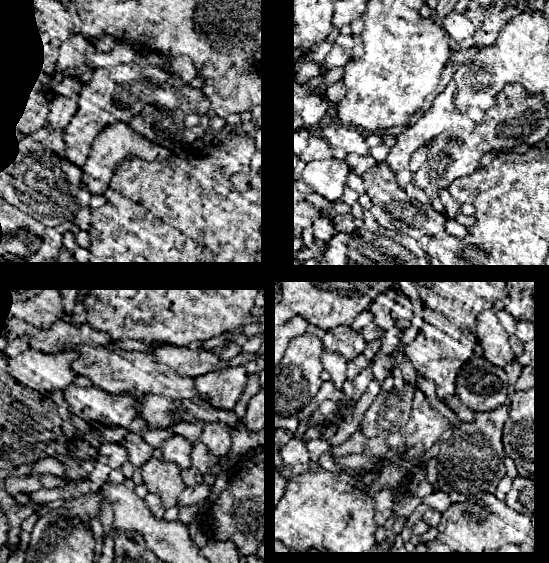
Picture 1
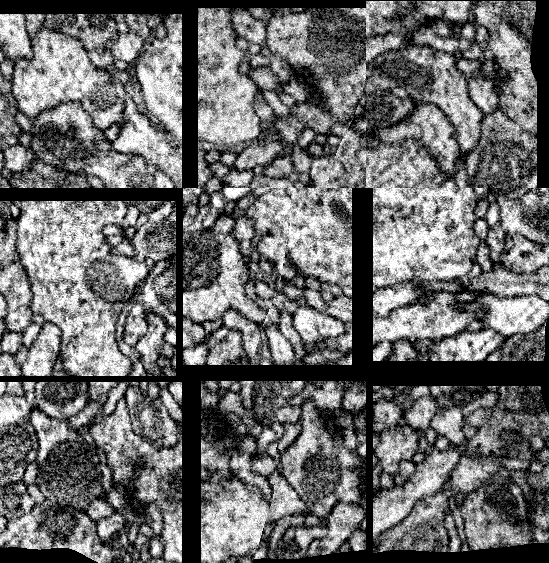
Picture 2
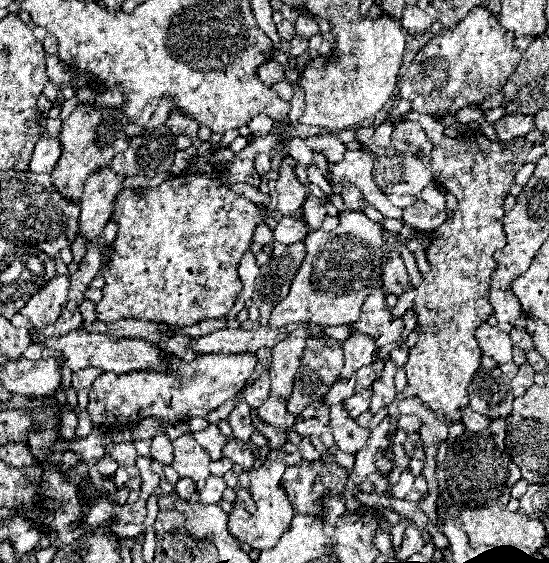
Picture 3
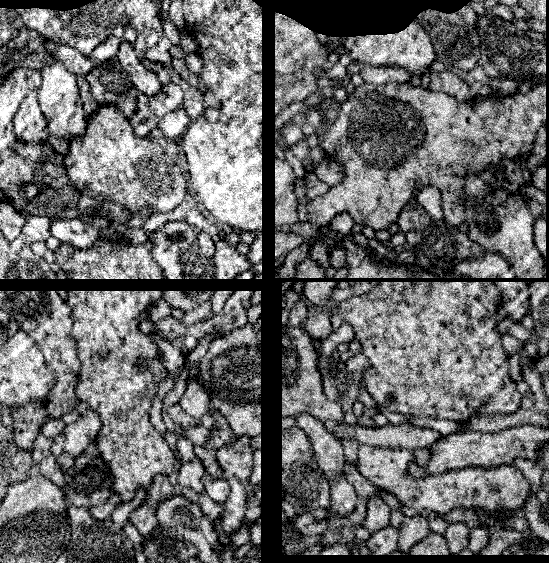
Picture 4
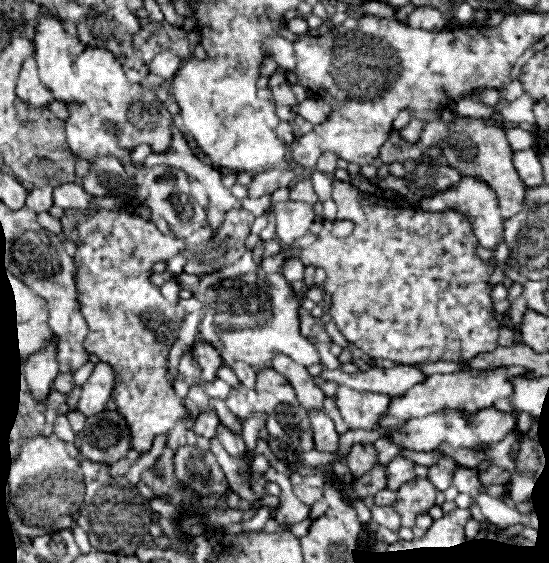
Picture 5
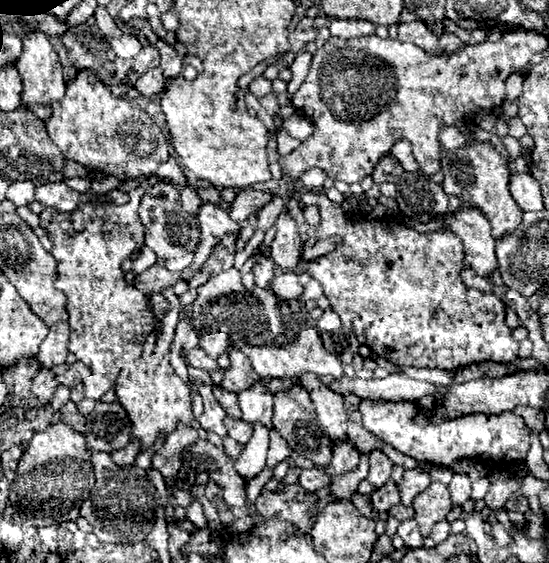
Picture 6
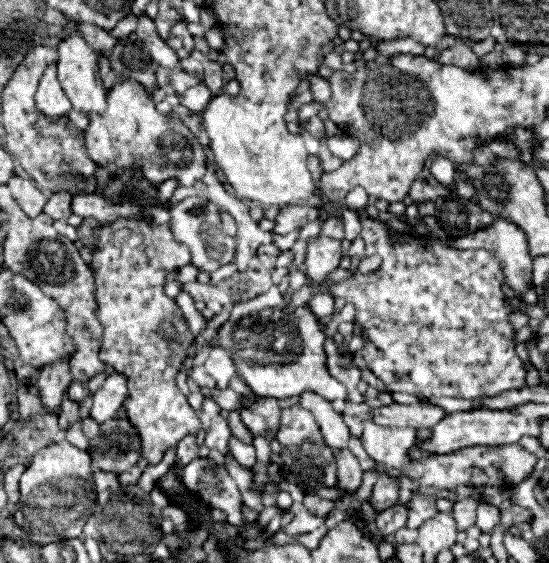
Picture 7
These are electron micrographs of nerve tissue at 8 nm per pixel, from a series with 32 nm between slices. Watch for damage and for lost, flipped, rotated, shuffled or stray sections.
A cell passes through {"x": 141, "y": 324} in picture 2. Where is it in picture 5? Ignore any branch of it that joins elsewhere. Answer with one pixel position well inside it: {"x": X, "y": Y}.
{"x": 187, "y": 366}

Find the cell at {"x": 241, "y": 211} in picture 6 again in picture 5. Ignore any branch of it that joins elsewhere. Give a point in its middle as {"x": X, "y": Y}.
{"x": 264, "y": 183}

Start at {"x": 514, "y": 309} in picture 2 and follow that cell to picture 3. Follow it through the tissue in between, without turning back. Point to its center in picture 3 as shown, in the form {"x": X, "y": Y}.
{"x": 40, "y": 377}

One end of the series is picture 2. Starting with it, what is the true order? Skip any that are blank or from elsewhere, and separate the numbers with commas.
2, 1, 5, 7, 4, 6, 3

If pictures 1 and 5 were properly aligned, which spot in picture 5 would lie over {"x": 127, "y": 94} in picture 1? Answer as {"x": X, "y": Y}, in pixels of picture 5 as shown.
{"x": 461, "y": 144}

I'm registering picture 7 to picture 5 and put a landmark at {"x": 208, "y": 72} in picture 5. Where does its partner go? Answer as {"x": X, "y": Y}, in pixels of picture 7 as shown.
{"x": 240, "y": 104}

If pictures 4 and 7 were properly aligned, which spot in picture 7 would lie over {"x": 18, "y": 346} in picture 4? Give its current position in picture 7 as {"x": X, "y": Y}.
{"x": 42, "y": 313}

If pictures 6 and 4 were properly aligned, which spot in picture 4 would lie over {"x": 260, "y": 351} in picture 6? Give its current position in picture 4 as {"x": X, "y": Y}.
{"x": 240, "y": 411}

